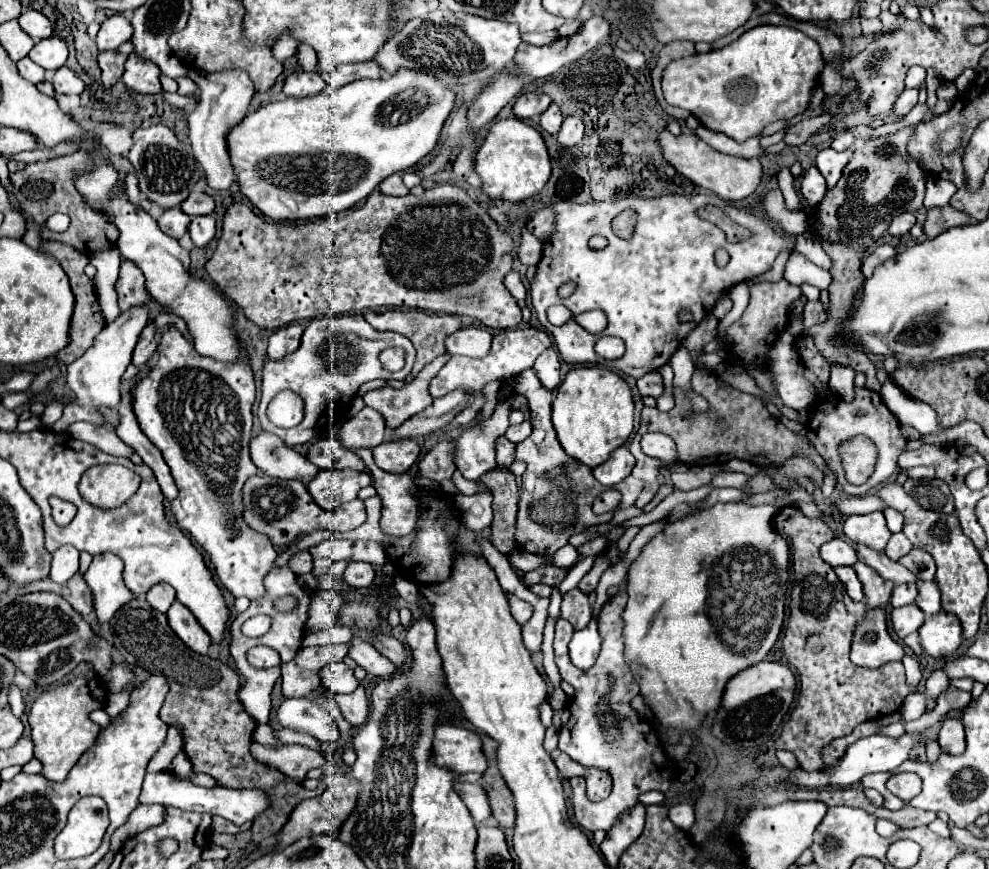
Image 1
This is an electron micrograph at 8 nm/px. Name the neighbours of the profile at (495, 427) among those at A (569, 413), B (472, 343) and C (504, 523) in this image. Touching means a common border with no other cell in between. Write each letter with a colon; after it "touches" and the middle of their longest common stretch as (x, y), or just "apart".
A: apart
B: apart
C: touches (486, 473)

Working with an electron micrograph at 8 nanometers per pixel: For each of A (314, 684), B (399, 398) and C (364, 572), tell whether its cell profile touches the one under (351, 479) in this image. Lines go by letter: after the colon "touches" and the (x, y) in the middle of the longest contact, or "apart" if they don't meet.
A: apart
B: apart
C: apart

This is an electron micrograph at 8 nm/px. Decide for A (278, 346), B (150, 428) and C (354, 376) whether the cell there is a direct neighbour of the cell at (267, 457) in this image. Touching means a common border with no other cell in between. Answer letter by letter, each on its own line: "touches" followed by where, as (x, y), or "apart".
A: apart
B: touches (250, 455)
C: touches (277, 437)

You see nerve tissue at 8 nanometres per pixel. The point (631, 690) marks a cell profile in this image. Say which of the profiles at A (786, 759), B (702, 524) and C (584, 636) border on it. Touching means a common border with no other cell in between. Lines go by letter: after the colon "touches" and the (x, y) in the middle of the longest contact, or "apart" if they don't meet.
A: apart
B: touches (623, 643)
C: touches (598, 651)

